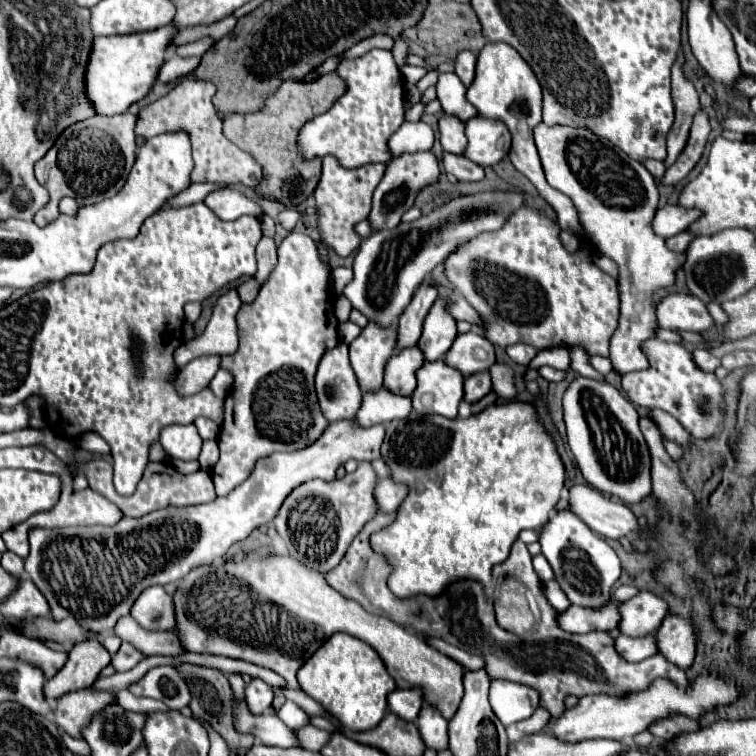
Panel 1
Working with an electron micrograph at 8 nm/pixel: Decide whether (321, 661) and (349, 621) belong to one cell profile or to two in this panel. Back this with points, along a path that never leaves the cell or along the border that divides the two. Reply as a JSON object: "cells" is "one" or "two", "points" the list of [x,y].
{"cells":"two","points":[[297,675],[298,670],[309,660],[309,657],[312,657],[313,653],[320,649],[320,646],[335,633],[343,632],[368,643]]}

